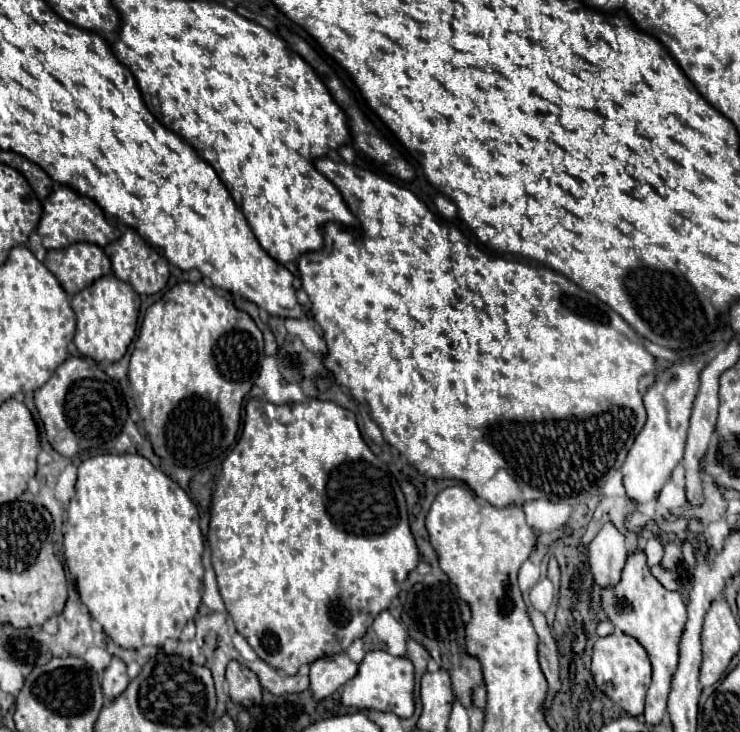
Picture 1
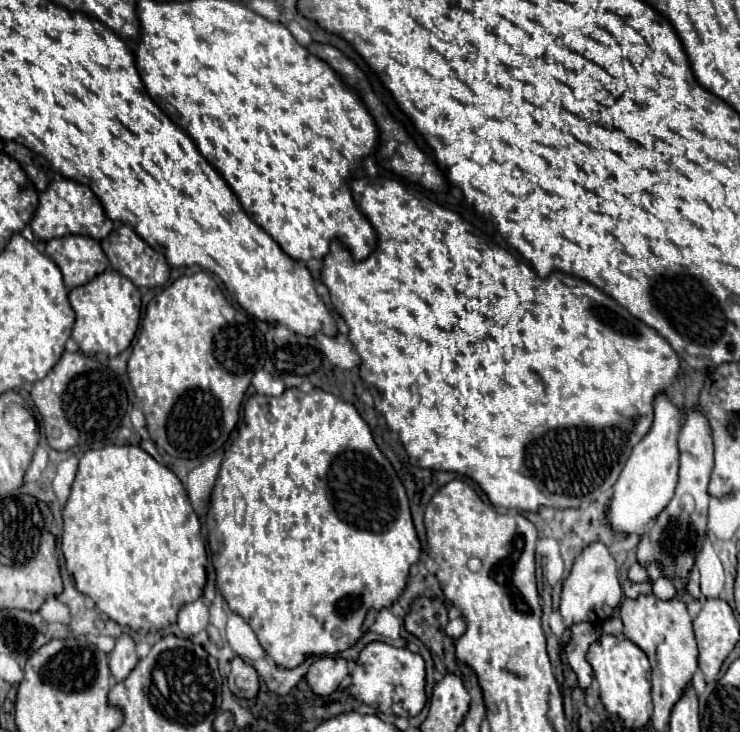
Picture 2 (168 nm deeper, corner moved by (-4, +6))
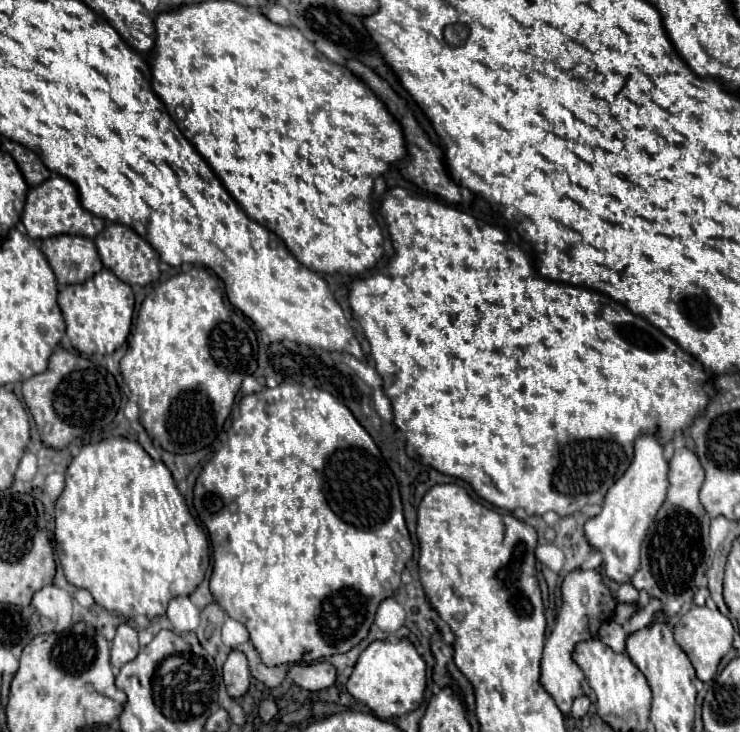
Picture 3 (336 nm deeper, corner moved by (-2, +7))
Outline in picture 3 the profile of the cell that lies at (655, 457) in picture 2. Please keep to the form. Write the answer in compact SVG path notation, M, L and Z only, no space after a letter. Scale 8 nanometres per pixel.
M658 434L638 438L628 470L608 490L600 514L590 518L584 526L588 542L604 554L604 568L608 578L616 582L630 582L640 566L640 544L658 508L666 500L668 488L668 460L664 458L664 446L660 444Z

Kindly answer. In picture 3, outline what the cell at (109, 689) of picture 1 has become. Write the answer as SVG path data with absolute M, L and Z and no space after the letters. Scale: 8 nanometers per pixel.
M120 624L112 640L112 666L122 668L126 662L132 662L138 656L138 634L128 624Z

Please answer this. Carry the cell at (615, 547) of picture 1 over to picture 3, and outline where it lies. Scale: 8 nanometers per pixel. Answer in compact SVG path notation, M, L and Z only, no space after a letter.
M578 568L578 570L572 570L564 578L564 582L562 582L562 606L560 606L558 616L556 616L556 626L554 626L552 634L546 638L546 644L544 644L540 682L554 696L558 708L566 716L570 712L570 706L572 706L574 698L590 694L590 686L588 686L580 666L572 658L574 646L582 640L596 638L600 624L614 616L614 608L616 608L616 600L612 596L610 588L604 584L604 578L598 570Z

